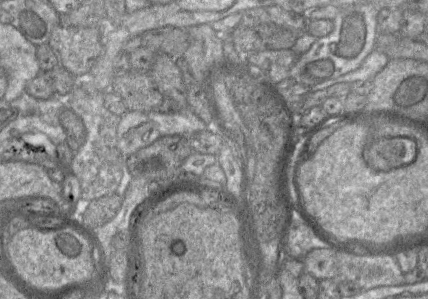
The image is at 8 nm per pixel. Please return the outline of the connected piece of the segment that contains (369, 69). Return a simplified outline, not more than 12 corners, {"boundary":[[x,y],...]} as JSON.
{"boundary":[[374,48],[359,68],[310,87],[311,92],[326,90],[338,83],[374,78],[389,57]]}

